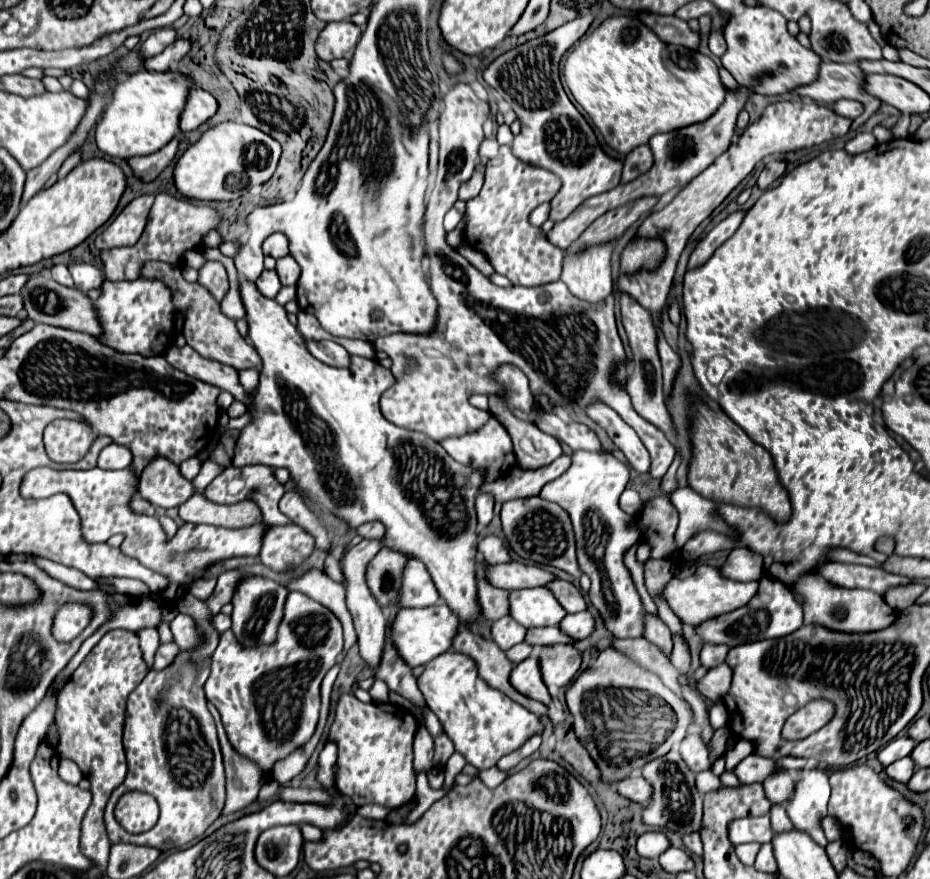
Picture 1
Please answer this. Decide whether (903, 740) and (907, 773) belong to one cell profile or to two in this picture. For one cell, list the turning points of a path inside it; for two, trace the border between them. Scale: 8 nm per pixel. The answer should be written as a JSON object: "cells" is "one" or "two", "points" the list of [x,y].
{"cells":"two","points":[[886,767],[888,767],[890,764],[893,764],[894,762],[897,762],[898,760],[901,760],[902,758],[905,758],[906,756],[910,756]]}

